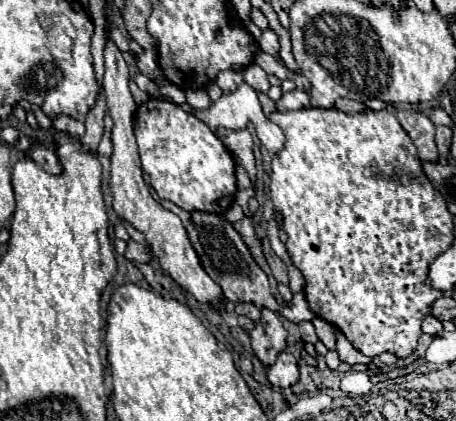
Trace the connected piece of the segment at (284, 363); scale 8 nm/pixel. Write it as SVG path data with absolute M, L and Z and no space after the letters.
M282 351L276 359L276 363L272 367L268 367L268 381L272 383L272 387L278 387L278 389L286 389L286 387L294 385L298 381L298 363L296 363L294 355Z

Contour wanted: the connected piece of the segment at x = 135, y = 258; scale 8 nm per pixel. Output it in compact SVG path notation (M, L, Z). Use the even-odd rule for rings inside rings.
M128 241L128 249L126 249L126 255L124 255L126 259L130 259L132 263L148 263L150 261L150 253L142 247L142 245L138 245L136 241Z

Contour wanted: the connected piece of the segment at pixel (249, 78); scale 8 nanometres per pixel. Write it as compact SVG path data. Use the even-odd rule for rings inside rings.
M255 64L244 70L244 81L256 91L265 94L268 93L271 87L267 73Z

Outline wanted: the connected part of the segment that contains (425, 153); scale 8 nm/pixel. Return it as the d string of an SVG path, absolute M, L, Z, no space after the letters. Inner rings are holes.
M398 109L396 117L404 127L404 131L410 135L410 139L414 141L418 157L426 161L436 161L438 151L434 143L434 123L430 121L430 117L414 109Z

